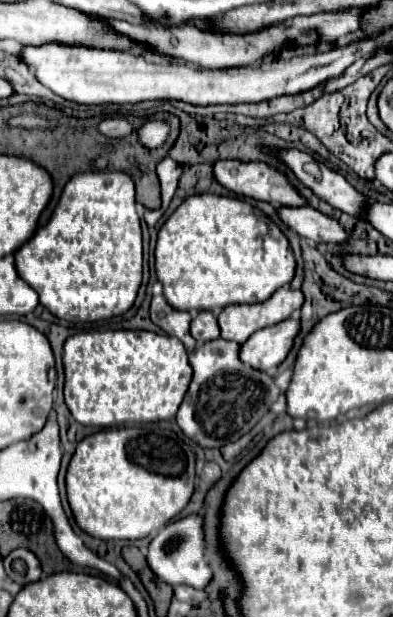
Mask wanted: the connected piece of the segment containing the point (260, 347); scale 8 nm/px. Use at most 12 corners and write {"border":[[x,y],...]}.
{"border":[[301,319],[253,333],[241,361],[265,371],[289,355]]}

